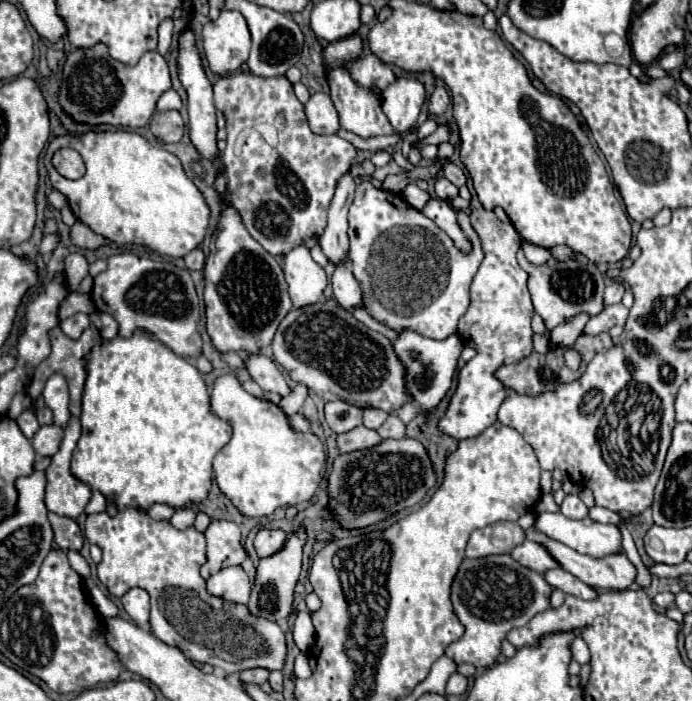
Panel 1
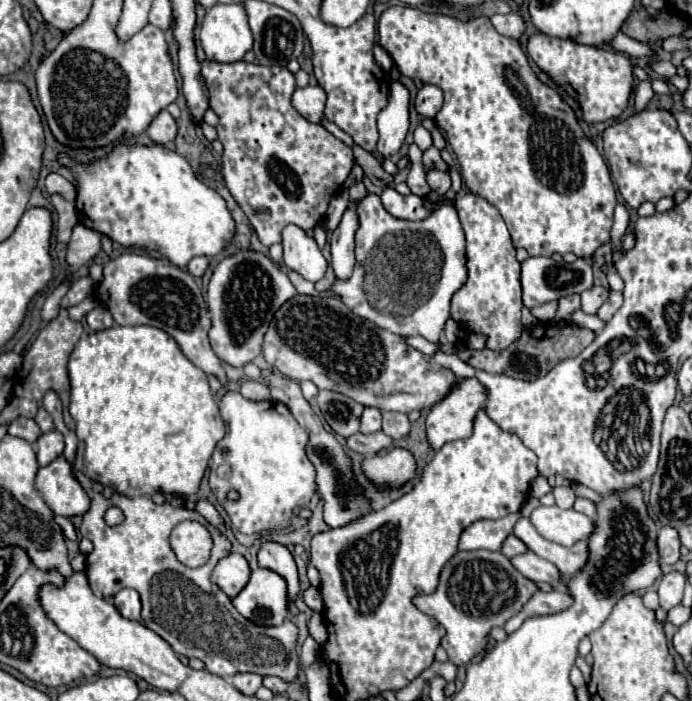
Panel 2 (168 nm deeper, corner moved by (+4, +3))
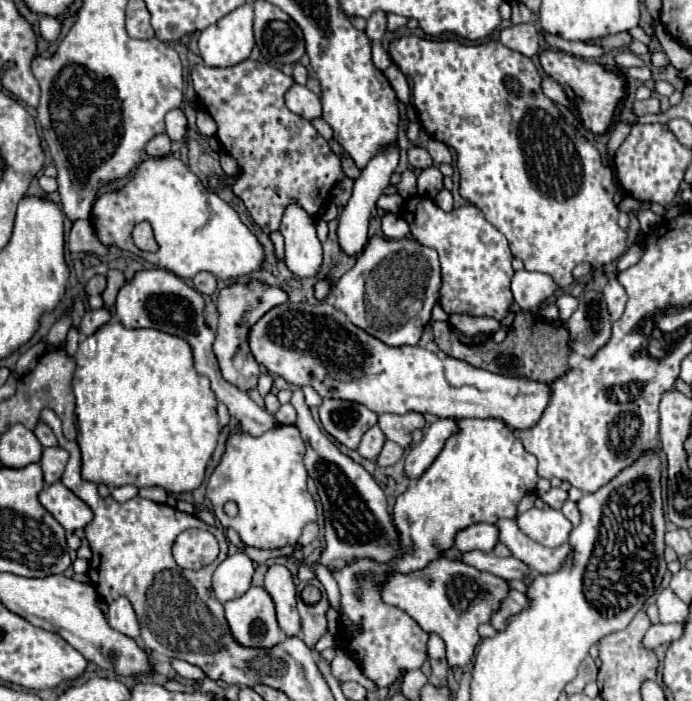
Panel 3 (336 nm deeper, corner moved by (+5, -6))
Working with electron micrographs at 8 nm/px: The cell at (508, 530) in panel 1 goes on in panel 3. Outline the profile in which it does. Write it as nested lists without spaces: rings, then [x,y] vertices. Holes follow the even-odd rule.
[[[478,522],[456,534],[454,548],[458,548],[460,552],[470,552],[470,550],[492,552],[496,542],[498,542],[498,528],[486,522]]]

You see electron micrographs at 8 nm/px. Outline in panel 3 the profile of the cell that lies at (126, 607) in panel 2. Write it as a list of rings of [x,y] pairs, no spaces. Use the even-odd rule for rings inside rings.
[[[118,598],[114,602],[108,604],[108,614],[106,614],[106,620],[108,624],[130,636],[130,638],[138,638],[140,636],[140,628],[138,628],[138,620],[136,620],[136,614],[134,614],[134,608],[132,604],[126,600],[126,598]]]

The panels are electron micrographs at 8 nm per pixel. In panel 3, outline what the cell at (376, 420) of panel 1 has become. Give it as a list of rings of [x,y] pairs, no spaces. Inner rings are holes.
[[[372,426],[372,428],[362,436],[362,442],[360,442],[358,454],[360,454],[362,458],[376,460],[376,456],[380,454],[380,450],[382,450],[384,442],[386,442],[384,432],[382,432],[378,426]]]

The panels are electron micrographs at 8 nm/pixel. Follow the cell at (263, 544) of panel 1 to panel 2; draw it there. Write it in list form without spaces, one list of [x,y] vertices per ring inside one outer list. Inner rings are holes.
[[[265,541],[265,543],[261,543],[257,559],[259,559],[261,567],[271,569],[271,571],[279,573],[281,577],[285,577],[287,589],[289,589],[289,611],[295,615],[297,609],[293,607],[293,599],[299,593],[299,579],[297,579],[297,567],[295,567],[291,551],[285,545],[279,545],[275,541]]]

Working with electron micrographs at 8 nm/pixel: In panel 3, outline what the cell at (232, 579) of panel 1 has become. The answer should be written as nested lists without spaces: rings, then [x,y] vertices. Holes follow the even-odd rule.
[[[238,548],[236,554],[228,556],[214,570],[214,576],[212,576],[214,596],[222,604],[228,602],[228,600],[234,600],[238,596],[242,596],[250,588],[252,576],[254,576],[254,564],[252,564],[252,560],[250,560],[250,556],[246,554],[244,548]]]

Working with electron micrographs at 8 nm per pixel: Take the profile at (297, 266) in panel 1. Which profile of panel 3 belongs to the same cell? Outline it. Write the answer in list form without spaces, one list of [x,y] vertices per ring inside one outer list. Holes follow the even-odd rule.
[[[290,204],[282,216],[280,232],[286,240],[286,266],[300,278],[310,278],[316,276],[320,264],[322,264],[322,244],[316,236],[316,226],[314,218],[300,206],[300,204]]]

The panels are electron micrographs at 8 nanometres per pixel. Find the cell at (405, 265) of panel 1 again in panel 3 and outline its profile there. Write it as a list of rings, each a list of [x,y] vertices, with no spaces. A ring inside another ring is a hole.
[[[374,236],[352,270],[348,270],[332,290],[332,304],[342,310],[354,326],[382,340],[388,346],[418,344],[432,306],[440,302],[440,262],[434,248],[408,240],[386,240]]]

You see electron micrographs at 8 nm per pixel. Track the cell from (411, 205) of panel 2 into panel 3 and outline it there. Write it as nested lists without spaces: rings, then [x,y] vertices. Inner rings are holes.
[[[384,214],[382,216],[382,232],[386,238],[392,240],[402,240],[410,234],[410,228],[406,226],[406,222],[402,222],[402,218],[398,218],[396,214]]]

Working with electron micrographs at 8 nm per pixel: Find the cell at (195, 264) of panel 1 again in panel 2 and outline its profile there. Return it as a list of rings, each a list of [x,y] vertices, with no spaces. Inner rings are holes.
[[[193,257],[191,261],[189,261],[189,265],[187,265],[187,271],[191,273],[191,275],[195,275],[195,277],[201,277],[203,275],[203,271],[207,269],[207,257]]]

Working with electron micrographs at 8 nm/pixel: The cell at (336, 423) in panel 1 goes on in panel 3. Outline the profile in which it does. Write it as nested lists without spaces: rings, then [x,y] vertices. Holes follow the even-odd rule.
[[[324,400],[320,404],[320,422],[342,446],[356,450],[364,432],[378,422],[378,414],[350,400]]]

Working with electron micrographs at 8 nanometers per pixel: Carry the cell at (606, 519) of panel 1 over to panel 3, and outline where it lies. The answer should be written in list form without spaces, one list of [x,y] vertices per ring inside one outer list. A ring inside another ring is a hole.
[[[566,500],[566,502],[564,502],[564,506],[562,506],[562,514],[572,522],[572,526],[578,526],[578,522],[580,522],[580,514],[578,514],[578,508],[576,508],[576,504],[574,504],[572,500]]]

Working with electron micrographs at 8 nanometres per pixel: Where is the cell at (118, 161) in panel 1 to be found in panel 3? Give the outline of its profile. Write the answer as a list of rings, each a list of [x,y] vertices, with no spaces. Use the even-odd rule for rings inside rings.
[[[174,156],[144,160],[122,190],[100,194],[92,208],[92,224],[106,246],[116,244],[188,280],[198,272],[212,272],[220,280],[236,280],[262,270],[264,264],[260,240],[240,220],[236,210],[206,190],[198,176]],[[142,220],[154,228],[160,246],[156,254],[142,252],[132,242],[132,228]]]

